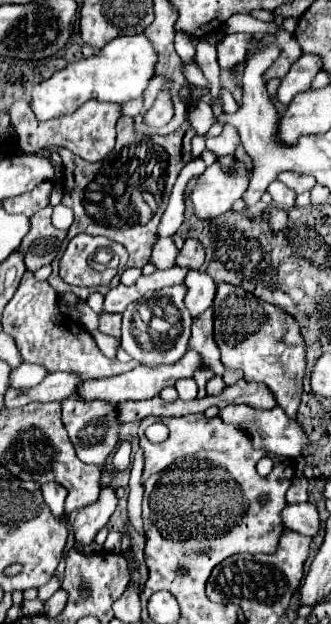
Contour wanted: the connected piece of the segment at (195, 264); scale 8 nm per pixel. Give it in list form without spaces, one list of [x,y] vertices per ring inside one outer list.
[[[187,239],[177,255],[177,265],[187,269],[199,269],[205,261],[205,249],[197,239]]]

